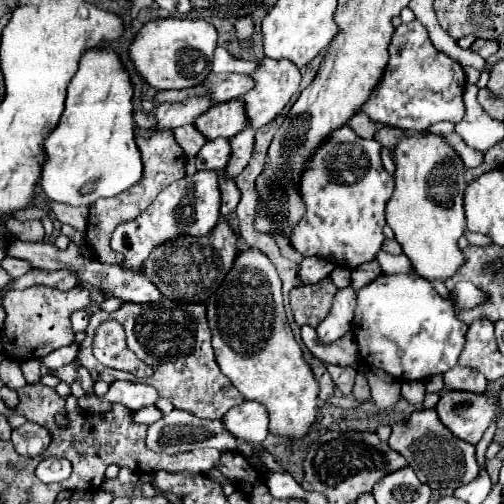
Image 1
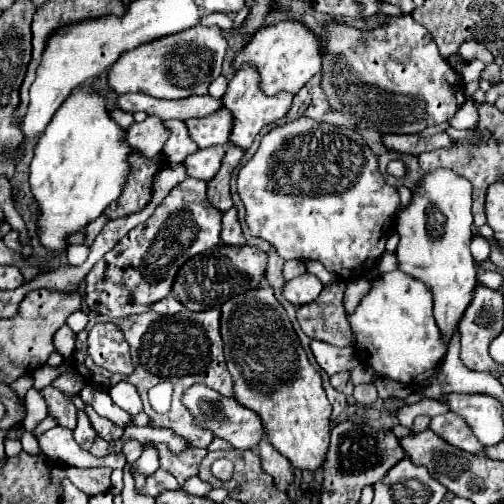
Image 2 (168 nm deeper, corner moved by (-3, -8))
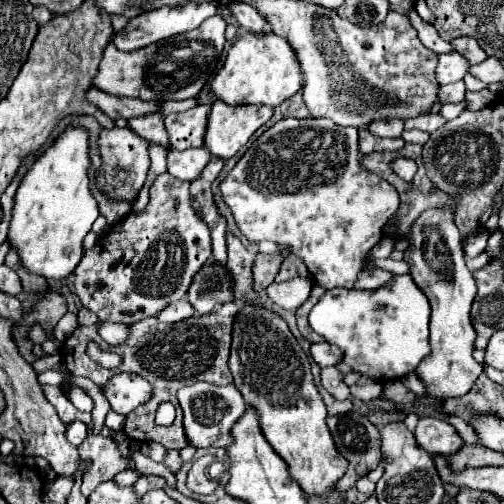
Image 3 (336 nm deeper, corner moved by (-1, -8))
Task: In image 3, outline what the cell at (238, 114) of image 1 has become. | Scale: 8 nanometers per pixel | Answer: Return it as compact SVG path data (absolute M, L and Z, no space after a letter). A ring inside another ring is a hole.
M200 104L188 112L168 114L164 122L170 136L170 148L186 150L186 148L204 146L204 128L208 124L210 110L212 110L210 104Z

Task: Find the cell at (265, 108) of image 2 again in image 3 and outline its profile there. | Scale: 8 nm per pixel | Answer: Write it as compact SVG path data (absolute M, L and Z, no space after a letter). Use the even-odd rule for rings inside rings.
M216 100L212 104L208 130L204 136L206 148L218 158L232 158L250 140L250 136L272 118L272 114L274 108L264 104L230 106L222 100Z

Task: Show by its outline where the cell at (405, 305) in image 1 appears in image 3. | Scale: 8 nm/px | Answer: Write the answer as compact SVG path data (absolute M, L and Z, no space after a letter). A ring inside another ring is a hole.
M410 274L394 276L386 286L378 290L346 290L346 288L328 290L310 312L312 330L324 336L330 344L336 344L344 352L344 360L338 364L342 374L358 372L374 380L394 380L416 372L424 356L430 354L428 320L430 320L430 304L424 292L414 284Z

